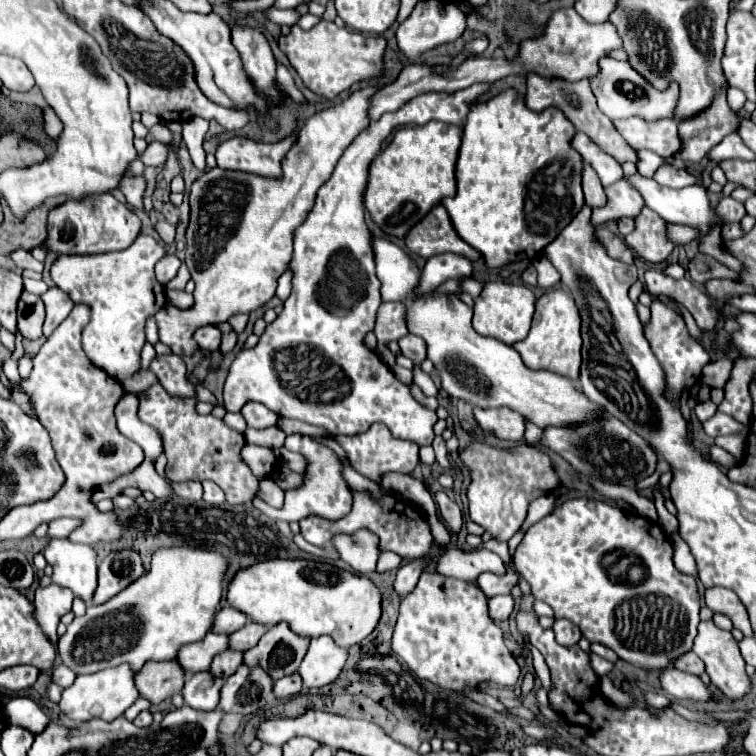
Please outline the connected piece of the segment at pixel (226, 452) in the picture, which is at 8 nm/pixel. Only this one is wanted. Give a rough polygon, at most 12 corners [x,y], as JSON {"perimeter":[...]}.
{"perimeter":[[154,384],[140,420],[158,428],[170,482],[214,480],[228,504],[254,498],[244,434],[196,398]]}

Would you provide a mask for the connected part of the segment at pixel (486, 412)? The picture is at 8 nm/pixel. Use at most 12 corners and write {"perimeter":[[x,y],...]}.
{"perimeter":[[472,408],[476,424],[502,440],[524,438],[510,408]]}

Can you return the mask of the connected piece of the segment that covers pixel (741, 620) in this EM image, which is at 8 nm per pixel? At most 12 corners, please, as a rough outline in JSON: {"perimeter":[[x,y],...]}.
{"perimeter":[[706,588],[712,612],[730,616],[734,628],[752,636],[746,608],[732,590]]}

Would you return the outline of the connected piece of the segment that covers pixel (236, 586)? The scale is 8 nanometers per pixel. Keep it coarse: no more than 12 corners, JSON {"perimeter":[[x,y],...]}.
{"perimeter":[[326,560],[244,568],[228,602],[346,648],[382,614],[370,578]]}

